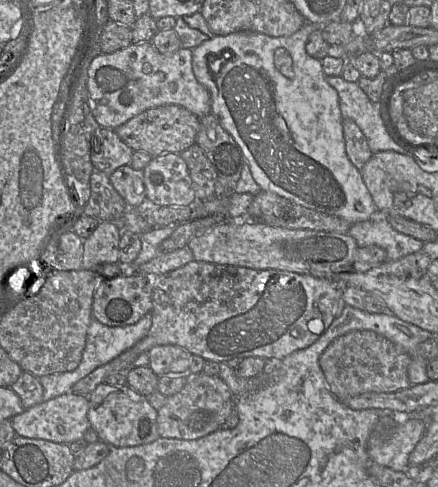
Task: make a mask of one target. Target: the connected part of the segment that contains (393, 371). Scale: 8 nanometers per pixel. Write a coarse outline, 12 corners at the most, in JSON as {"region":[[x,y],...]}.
{"region":[[371,331],[335,339],[319,358],[344,400],[408,388],[411,355]]}

